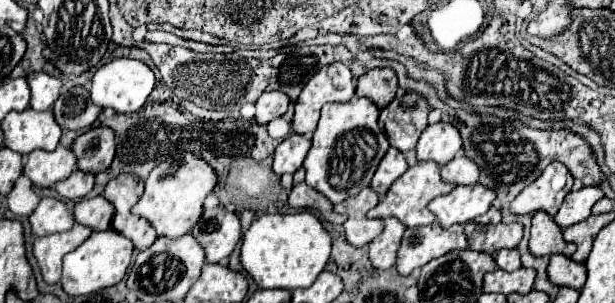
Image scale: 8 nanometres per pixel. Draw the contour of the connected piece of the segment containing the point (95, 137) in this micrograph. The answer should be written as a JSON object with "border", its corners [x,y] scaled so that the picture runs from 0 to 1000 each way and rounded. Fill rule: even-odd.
{"border":[[[151,419],[128,446],[115,498],[125,518],[125,558],[138,571],[171,564],[187,518],[187,439],[177,419]]]}

